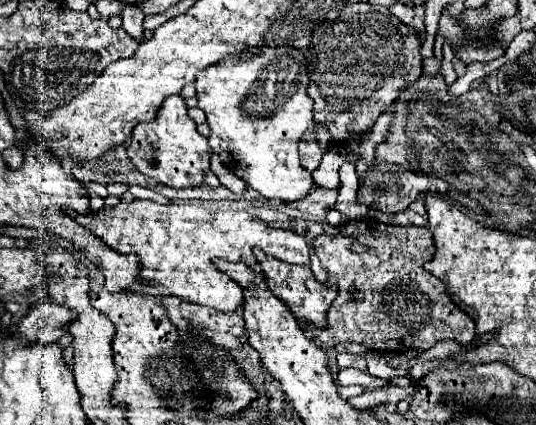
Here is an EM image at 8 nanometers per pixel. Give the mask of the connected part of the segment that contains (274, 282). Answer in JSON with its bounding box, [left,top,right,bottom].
[257,256,337,328]

